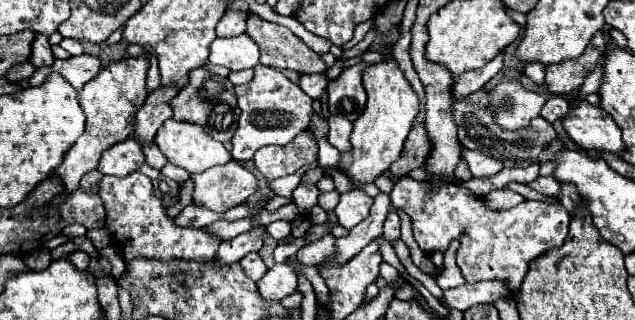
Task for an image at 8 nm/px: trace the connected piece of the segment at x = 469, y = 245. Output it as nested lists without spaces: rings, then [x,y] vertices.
[[[408,176],[394,186],[390,198],[394,208],[402,208],[410,214],[414,240],[426,254],[432,254],[434,250],[444,252],[452,238],[460,238],[456,262],[466,282],[506,278],[512,292],[520,288],[532,260],[564,244],[570,224],[570,216],[560,204],[526,200],[510,210],[488,210],[484,200],[462,184],[444,184],[436,190],[430,190],[428,184]]]

